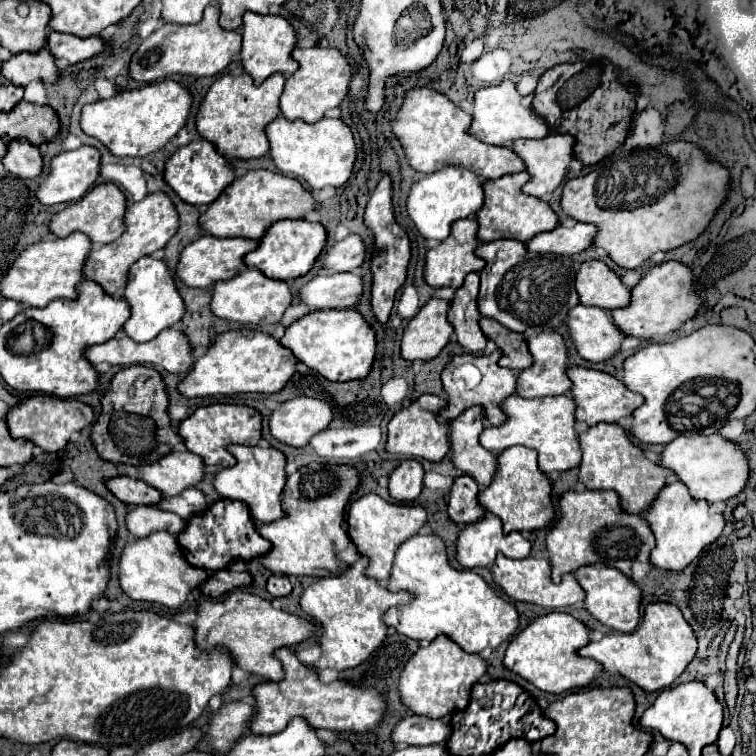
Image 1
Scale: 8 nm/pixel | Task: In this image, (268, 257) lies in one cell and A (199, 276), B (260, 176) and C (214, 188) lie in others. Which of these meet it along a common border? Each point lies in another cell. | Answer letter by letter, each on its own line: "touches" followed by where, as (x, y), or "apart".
A: touches (248, 252)
B: touches (276, 222)
C: apart

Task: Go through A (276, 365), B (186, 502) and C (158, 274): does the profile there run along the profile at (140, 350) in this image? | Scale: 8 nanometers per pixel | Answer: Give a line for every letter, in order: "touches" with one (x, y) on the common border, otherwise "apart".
A: touches (190, 368)
B: apart
C: touches (144, 341)

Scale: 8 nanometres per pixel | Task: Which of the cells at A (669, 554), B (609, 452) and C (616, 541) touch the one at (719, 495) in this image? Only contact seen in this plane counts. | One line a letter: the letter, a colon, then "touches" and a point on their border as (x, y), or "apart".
A: touches (692, 495)
B: touches (666, 467)
C: apart

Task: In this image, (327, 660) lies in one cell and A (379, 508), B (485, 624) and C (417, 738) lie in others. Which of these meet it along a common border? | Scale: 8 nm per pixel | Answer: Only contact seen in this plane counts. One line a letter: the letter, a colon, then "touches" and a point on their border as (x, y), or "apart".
A: touches (367, 567)
B: touches (397, 605)
C: apart

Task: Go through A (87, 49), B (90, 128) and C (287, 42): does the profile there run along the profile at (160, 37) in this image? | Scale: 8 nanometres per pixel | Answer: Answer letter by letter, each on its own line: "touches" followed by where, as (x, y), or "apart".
A: apart
B: touches (156, 80)
C: touches (241, 45)

